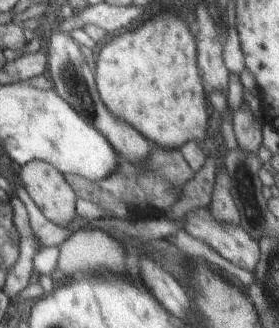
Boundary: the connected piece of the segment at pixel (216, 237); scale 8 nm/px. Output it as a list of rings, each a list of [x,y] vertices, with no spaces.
[[[196,209],[186,217],[186,231],[208,243],[213,251],[233,265],[254,270],[259,257],[258,244],[240,223],[216,221],[210,211]]]

